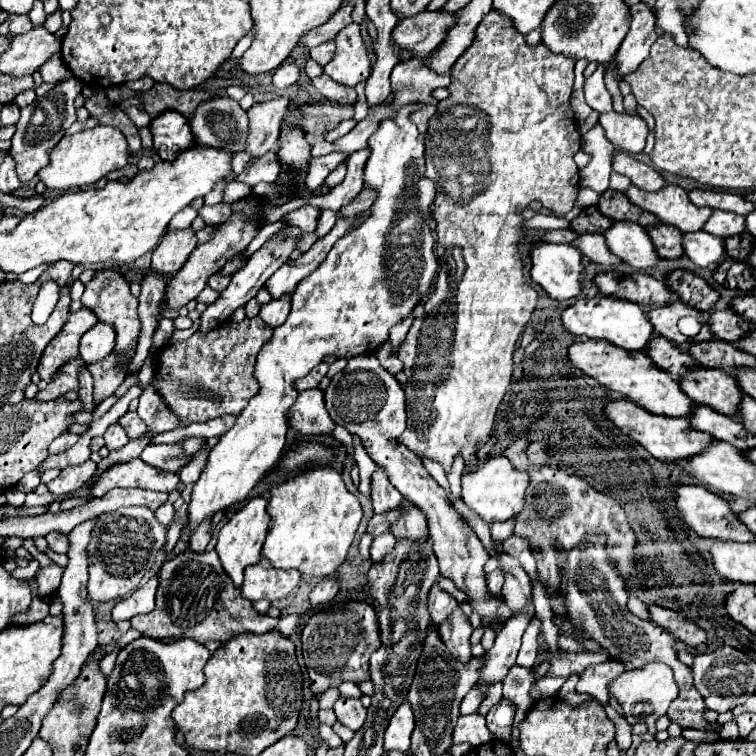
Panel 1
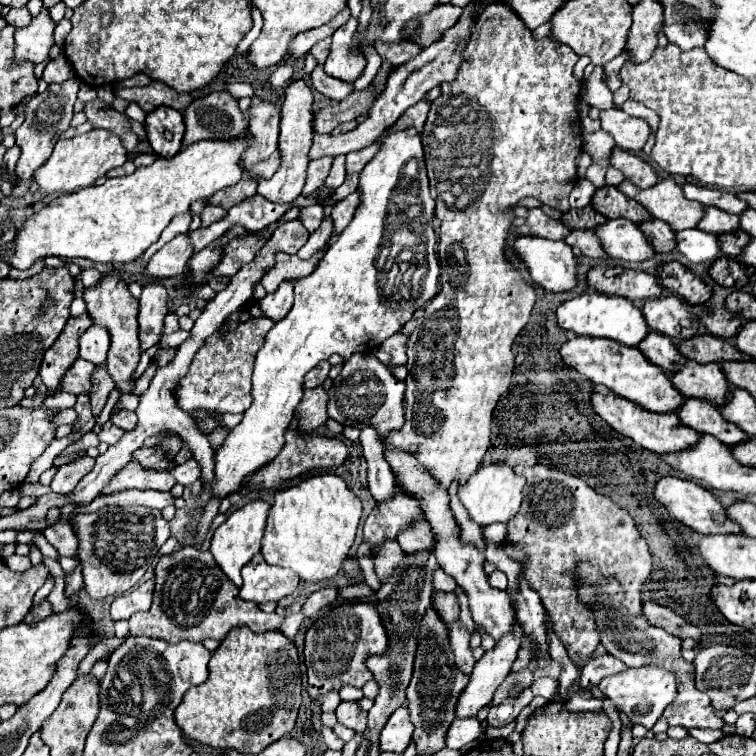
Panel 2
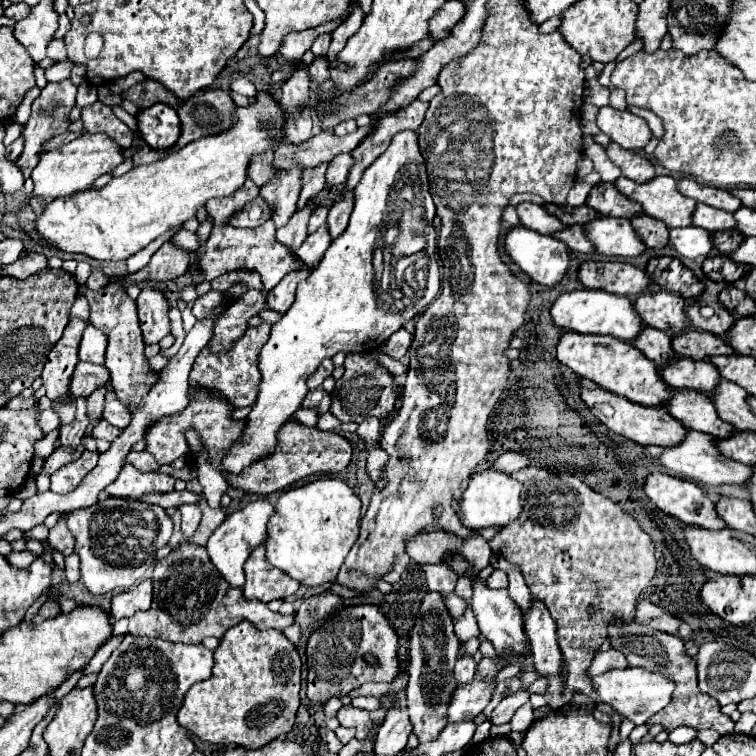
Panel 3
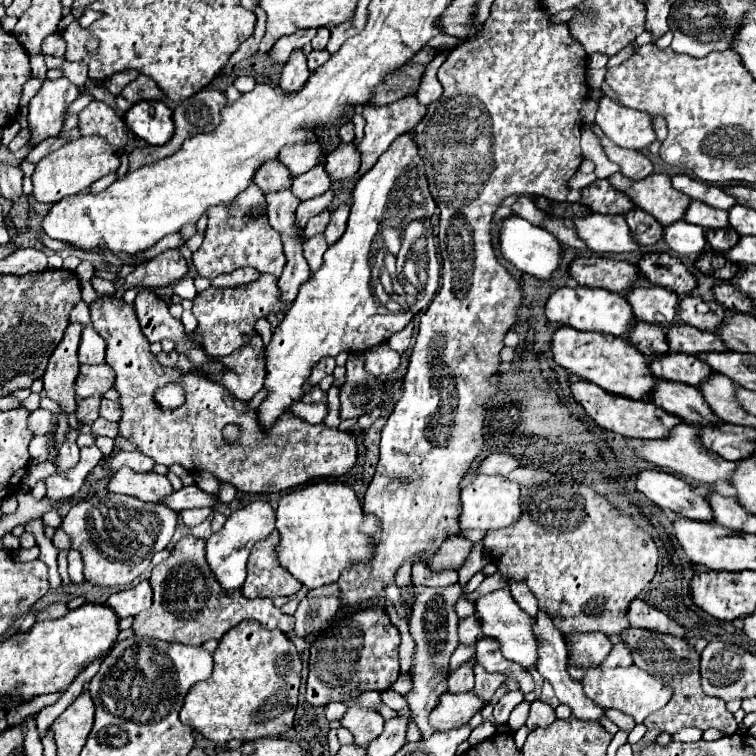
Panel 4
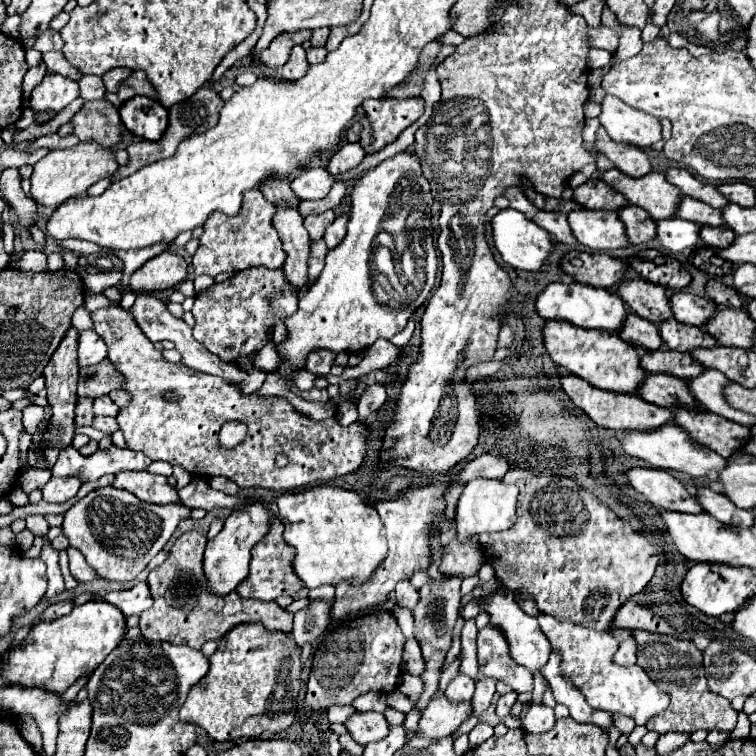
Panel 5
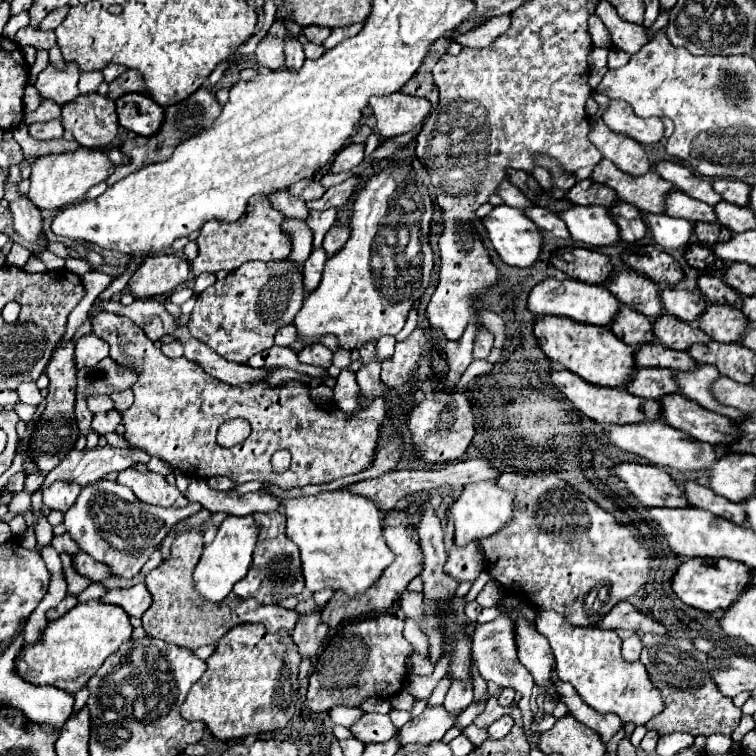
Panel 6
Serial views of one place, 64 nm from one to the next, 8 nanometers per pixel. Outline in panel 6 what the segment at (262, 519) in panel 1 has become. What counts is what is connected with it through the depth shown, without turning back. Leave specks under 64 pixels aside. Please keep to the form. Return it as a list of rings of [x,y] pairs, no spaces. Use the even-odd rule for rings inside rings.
[[[228,516],[220,524],[214,542],[204,548],[202,558],[194,568],[194,588],[204,600],[220,604],[232,592],[232,586],[246,576],[256,544],[256,532],[258,528],[252,516]]]

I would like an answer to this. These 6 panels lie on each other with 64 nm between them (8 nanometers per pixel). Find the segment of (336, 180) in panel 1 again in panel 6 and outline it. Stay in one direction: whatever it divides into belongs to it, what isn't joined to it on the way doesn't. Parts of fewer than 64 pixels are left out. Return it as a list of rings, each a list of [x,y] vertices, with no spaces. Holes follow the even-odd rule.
[[[348,144],[342,148],[332,164],[332,172],[348,172],[364,160],[364,144]]]

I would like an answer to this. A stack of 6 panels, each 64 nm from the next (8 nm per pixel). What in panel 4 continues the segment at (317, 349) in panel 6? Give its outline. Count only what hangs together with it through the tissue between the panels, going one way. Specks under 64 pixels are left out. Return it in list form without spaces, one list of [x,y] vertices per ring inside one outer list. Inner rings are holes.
[[[326,356],[324,360],[320,360],[320,364],[316,364],[316,368],[312,368],[312,376],[310,376],[310,382],[312,386],[316,386],[324,376],[330,376],[332,370],[334,370],[334,358]]]

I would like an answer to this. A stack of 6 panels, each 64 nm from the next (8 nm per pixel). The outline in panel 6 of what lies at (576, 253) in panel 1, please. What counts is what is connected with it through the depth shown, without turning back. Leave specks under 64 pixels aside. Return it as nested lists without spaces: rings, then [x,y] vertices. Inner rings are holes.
[[[506,204],[494,206],[492,212],[482,218],[482,226],[504,264],[528,268],[536,262],[542,248],[540,230],[522,210]]]

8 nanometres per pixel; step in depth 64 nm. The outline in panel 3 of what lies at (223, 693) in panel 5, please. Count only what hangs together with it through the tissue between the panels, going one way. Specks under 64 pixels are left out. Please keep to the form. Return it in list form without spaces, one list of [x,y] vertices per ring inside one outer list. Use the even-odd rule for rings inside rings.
[[[240,622],[226,632],[218,648],[214,650],[212,676],[206,682],[194,684],[186,692],[184,704],[178,712],[178,722],[198,738],[212,744],[238,744],[246,748],[260,748],[268,740],[274,740],[292,730],[294,716],[300,706],[300,666],[302,662],[296,652],[296,646],[280,630],[262,632],[254,624]]]

